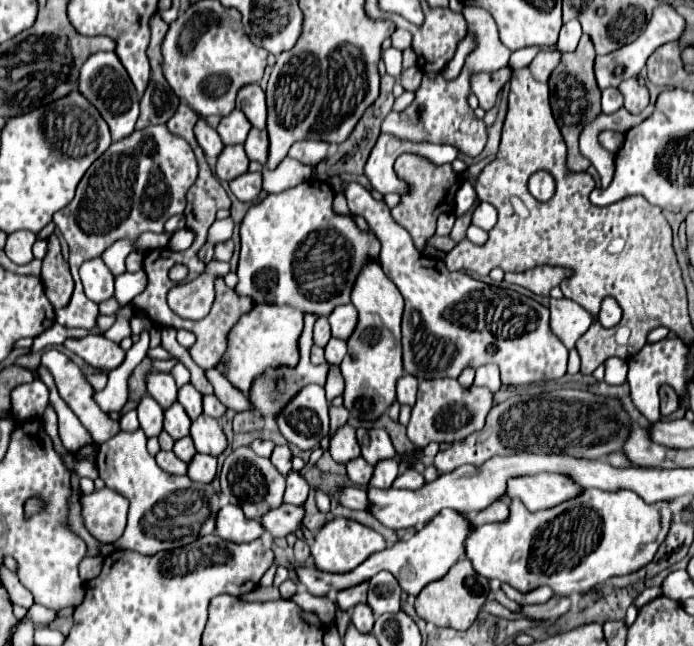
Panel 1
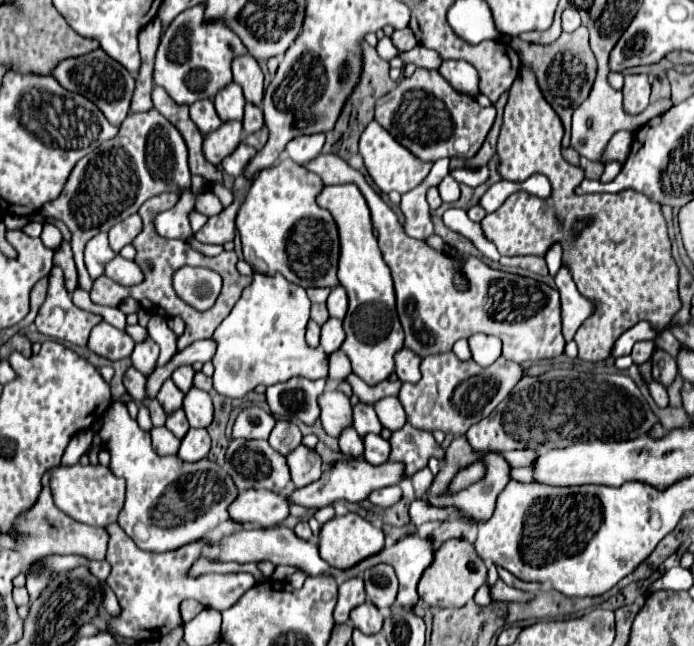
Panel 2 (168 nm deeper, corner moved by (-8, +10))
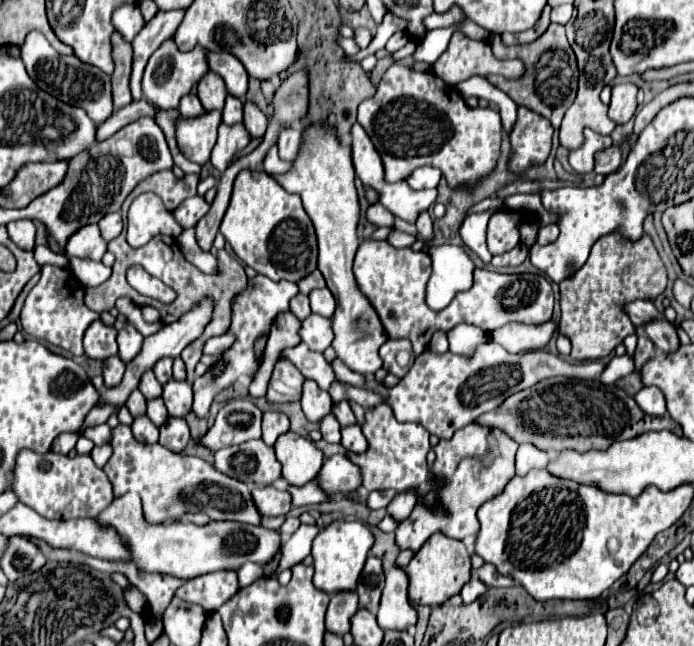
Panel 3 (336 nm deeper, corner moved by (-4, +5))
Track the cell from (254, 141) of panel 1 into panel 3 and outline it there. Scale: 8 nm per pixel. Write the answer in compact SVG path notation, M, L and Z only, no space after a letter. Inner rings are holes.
M229 95L225 99L225 109L221 111L221 117L223 117L223 123L225 125L241 123L243 121L243 103L241 103L241 99Z

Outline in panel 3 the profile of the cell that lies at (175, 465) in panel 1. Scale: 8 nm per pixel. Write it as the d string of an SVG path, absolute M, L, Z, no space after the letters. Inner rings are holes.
M145 415L135 417L131 423L131 429L133 429L135 439L141 443L157 443L159 439L159 429Z

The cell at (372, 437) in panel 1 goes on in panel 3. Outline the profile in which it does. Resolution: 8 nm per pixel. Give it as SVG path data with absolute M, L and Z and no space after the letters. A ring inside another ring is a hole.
M337 401L337 403L333 403L333 415L337 417L337 421L339 421L343 427L357 423L357 421L355 421L355 415L353 415L353 411L351 411L351 407L349 407L347 401Z

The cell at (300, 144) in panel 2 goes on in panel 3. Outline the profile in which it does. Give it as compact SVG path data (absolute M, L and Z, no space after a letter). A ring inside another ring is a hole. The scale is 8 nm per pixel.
M297 127L283 129L283 131L279 133L279 139L277 139L279 157L281 157L283 161L291 161L291 159L297 155L299 141L301 141L301 131L299 131Z

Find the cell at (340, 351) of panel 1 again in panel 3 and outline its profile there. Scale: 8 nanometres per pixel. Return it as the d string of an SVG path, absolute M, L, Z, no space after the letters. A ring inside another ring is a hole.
M309 315L305 321L301 321L301 341L309 345L309 349L323 353L331 341L333 341L333 329L331 329L331 319L321 317L321 315Z

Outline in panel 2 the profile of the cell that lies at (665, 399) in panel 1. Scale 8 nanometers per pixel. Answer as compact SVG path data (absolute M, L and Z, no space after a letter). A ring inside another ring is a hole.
M655 350L653 352L653 364L657 364L655 366L655 376L657 376L657 380L665 386L665 388L669 388L671 384L673 384L673 380L677 378L677 362L665 352L665 350Z

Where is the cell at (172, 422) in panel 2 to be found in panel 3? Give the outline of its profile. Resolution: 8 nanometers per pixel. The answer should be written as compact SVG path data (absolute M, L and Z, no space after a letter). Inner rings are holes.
M147 399L147 417L149 417L157 427L167 421L169 413L167 413L167 409L165 409L165 405L163 405L161 399Z

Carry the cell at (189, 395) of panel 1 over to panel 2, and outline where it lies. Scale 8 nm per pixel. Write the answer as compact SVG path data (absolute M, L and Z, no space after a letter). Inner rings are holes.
M181 366L173 372L171 380L175 382L175 386L181 390L181 392L189 392L189 388L193 388L193 368L191 366Z

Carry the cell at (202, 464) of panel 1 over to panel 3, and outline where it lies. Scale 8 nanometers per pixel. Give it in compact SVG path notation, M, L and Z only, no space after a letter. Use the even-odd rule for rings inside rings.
M169 417L169 421L165 421L165 425L159 427L159 443L175 453L187 447L189 441L191 441L191 433L185 419Z

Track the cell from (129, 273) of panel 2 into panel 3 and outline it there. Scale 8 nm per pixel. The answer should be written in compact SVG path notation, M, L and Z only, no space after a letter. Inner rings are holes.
M69 257L69 269L75 275L75 279L85 287L97 287L105 283L111 275L111 267L105 267L103 263L97 261L79 259L79 257Z

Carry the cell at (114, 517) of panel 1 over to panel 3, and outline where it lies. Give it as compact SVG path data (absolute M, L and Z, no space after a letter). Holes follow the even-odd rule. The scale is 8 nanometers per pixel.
M21 449L13 469L11 491L17 495L19 503L29 505L47 519L95 517L113 501L113 487L103 469L93 463L91 455L77 455L71 459L53 451L37 453L31 449Z

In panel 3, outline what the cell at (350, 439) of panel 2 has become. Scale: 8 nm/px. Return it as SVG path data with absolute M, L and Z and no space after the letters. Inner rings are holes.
M333 415L323 417L319 423L319 431L327 443L339 443L341 441L341 425Z

